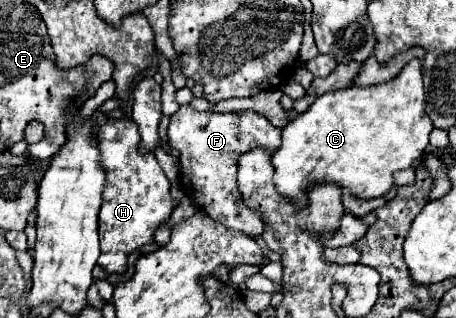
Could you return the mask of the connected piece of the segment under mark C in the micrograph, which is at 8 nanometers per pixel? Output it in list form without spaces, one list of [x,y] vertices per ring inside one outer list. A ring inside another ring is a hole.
[[[413,58],[401,70],[401,74],[387,84],[371,88],[343,88],[339,92],[323,94],[305,114],[299,114],[283,128],[283,144],[271,158],[275,168],[275,190],[293,202],[297,210],[307,206],[309,188],[325,182],[337,184],[359,200],[383,196],[393,186],[393,174],[417,162],[429,144],[429,132],[433,130],[433,124],[423,112],[423,104],[425,90],[421,80],[421,64],[417,58]]]

